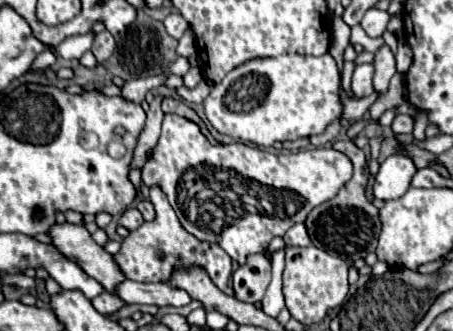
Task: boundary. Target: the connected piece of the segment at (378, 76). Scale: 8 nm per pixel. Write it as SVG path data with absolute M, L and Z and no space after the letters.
M383 46L375 54L375 76L373 76L373 88L377 94L385 94L389 88L389 80L395 74L395 56L389 50L389 46Z

